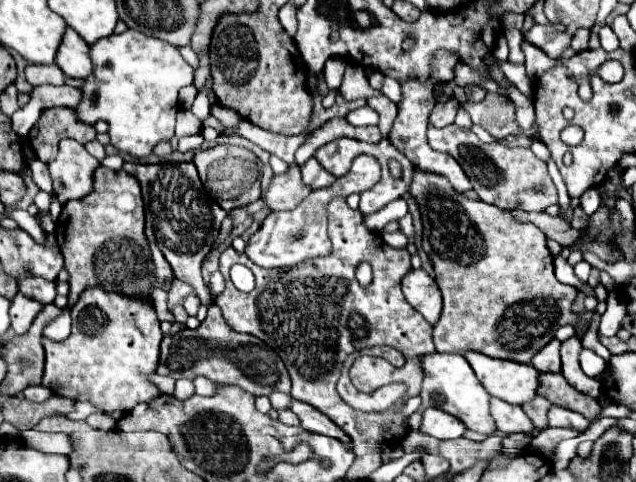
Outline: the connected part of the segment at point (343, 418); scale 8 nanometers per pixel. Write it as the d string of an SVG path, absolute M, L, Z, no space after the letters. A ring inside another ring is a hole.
M342 197L332 199L328 205L328 235L332 239L330 257L310 259L292 269L262 269L256 263L250 263L250 259L244 253L238 253L232 247L228 247L220 257L220 271L226 279L226 289L222 295L218 295L216 303L222 309L226 323L234 331L250 333L250 335L262 339L266 345L270 345L280 355L280 359L286 363L286 369L292 379L290 395L294 399L300 399L300 401L316 407L324 415L328 415L352 439L354 453L358 457L362 457L364 453L382 453L386 447L398 445L408 435L410 427L408 427L408 417L398 415L398 409L402 409L402 405L388 409L384 413L362 413L362 411L354 411L352 407L342 403L342 399L336 391L336 383L338 383L338 373L342 369L344 359L350 353L358 351L360 347L374 347L374 345L394 347L406 357L406 365L402 369L398 369L396 381L402 381L408 385L408 397L420 395L420 387L422 387L422 379L424 379L420 359L424 355L434 353L432 325L404 299L402 289L400 289L404 275L412 271L410 253L406 249L392 249L390 245L386 245L382 241L382 237L378 233L370 233L362 223L362 213L350 209L346 205L346 199L342 199ZM360 261L368 261L374 271L374 279L368 289L360 289L360 285L354 277L356 263L360 263ZM236 263L250 267L252 273L256 275L254 291L242 293L230 281L230 267ZM352 313L358 313L358 323L350 321Z

